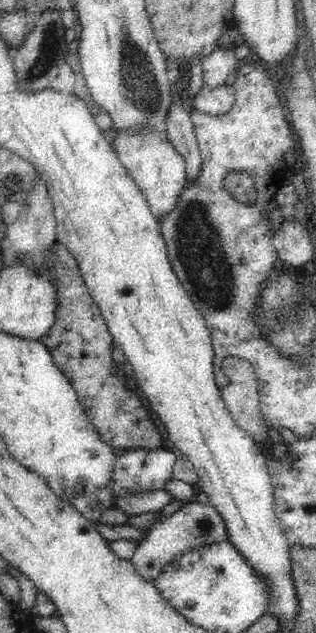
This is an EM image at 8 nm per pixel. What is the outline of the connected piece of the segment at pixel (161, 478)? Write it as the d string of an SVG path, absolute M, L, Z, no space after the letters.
M170 446L163 448L126 447L126 450L115 454L112 463L112 472L109 476L109 493L114 507L119 501L127 497L141 495L143 491L159 491L165 489L165 483L174 478L174 463L177 458L176 452Z

